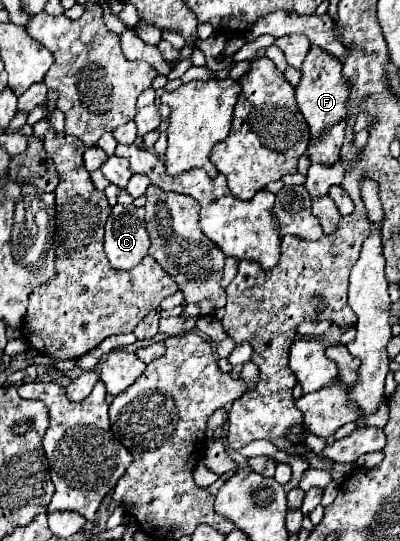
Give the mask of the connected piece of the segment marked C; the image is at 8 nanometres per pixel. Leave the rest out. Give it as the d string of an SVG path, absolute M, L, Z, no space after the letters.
M117 204L105 226L105 254L113 268L131 270L135 268L151 246L145 228L145 210L133 204Z

